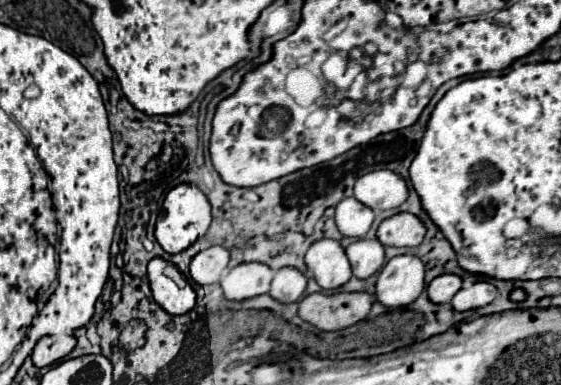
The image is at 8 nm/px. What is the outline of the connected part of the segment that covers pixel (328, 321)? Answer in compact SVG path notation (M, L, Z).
M335 292L335 294L309 294L299 304L299 316L321 328L341 330L367 318L373 296L367 292Z

